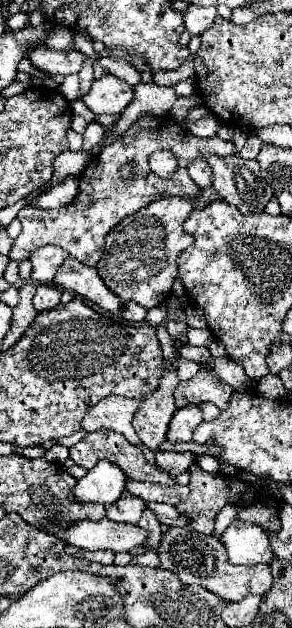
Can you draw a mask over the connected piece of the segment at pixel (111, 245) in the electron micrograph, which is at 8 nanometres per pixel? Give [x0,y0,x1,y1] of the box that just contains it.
[96,197,194,309]

